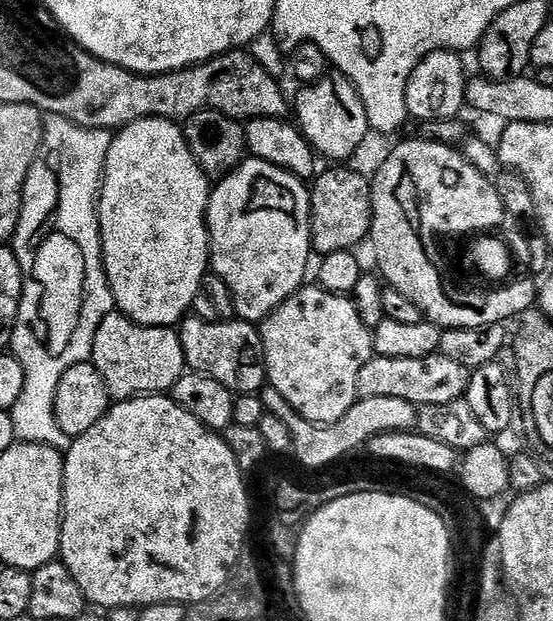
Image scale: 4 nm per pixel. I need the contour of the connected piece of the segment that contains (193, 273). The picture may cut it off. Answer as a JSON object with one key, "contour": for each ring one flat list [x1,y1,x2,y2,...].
{"contour":[[142,118,122,127,112,137,111,147,103,165,103,185,99,192,99,239,103,245,103,271,107,273,107,283,115,301,115,310,131,318,142,326,166,326,175,328,188,317,195,305,195,297,201,288,203,278,209,272,211,260,211,237,207,235,207,201,211,199,212,183,197,164,189,148,183,127,169,118]]}

